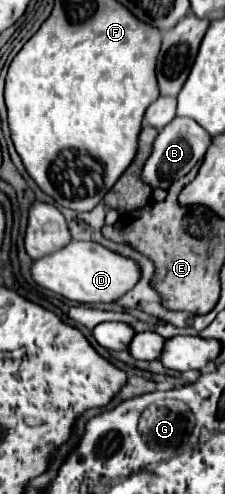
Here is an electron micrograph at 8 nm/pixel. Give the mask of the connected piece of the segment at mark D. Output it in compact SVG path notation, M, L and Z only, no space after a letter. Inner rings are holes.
M70 241L64 249L32 261L30 273L40 287L78 303L112 303L128 293L140 279L140 269L132 259L90 241Z

